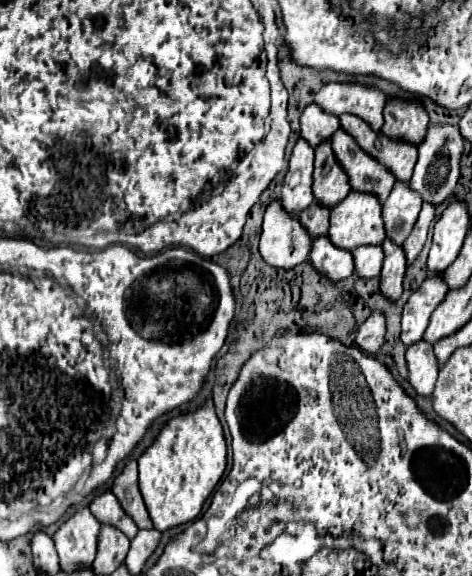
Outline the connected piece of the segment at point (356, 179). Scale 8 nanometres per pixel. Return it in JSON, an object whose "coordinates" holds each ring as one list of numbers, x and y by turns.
{"coordinates":[[338,128,332,134,332,148,354,190,376,194,382,202,388,198,388,192,396,182,392,180,392,172,388,172,388,168,380,168,380,164,376,164,372,156,356,146,356,140,352,140,352,136,344,132,344,128]]}

